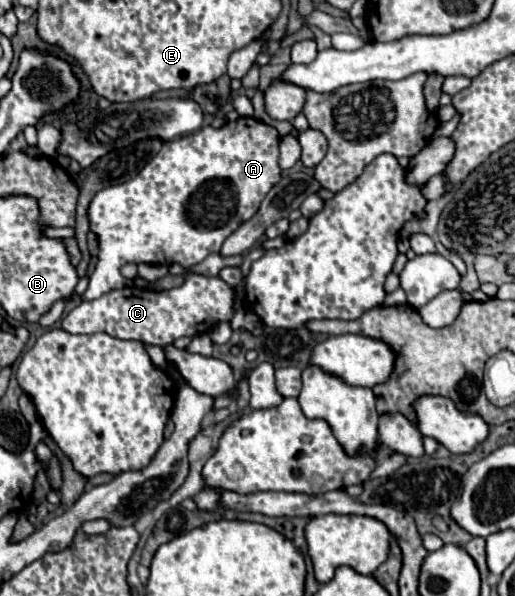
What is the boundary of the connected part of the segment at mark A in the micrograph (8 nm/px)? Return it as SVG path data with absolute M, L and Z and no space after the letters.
M239 118L235 122L227 122L225 126L221 128L213 128L213 126L207 126L207 128L201 128L199 132L195 134L189 134L189 136L183 136L183 138L175 138L175 140L169 140L161 146L161 150L155 154L155 158L129 182L125 184L117 184L117 186L109 186L101 192L95 194L95 198L91 200L89 204L89 210L87 210L87 218L89 218L89 228L91 232L97 234L97 242L99 242L99 262L93 270L93 274L89 276L89 286L87 290L81 294L81 300L93 300L93 298L99 298L101 294L107 294L109 290L121 289L129 286L133 286L130 280L123 277L121 272L121 266L127 264L127 262L133 262L133 264L161 264L161 266L171 266L171 264L181 264L183 268L189 268L189 266L195 266L199 262L203 262L209 254L213 252L219 252L221 250L221 244L225 242L225 238L229 234L233 234L243 222L247 222L249 218L253 218L259 210L259 204L263 202L265 194L281 180L281 168L277 164L277 158L279 158L279 132L273 128L273 126L267 126L255 118Z

